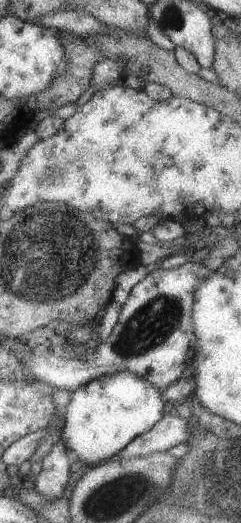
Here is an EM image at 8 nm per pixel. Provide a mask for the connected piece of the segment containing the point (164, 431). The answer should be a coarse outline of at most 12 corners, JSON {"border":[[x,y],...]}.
{"border":[[173,412],[133,439],[114,458],[168,451],[192,435]]}

